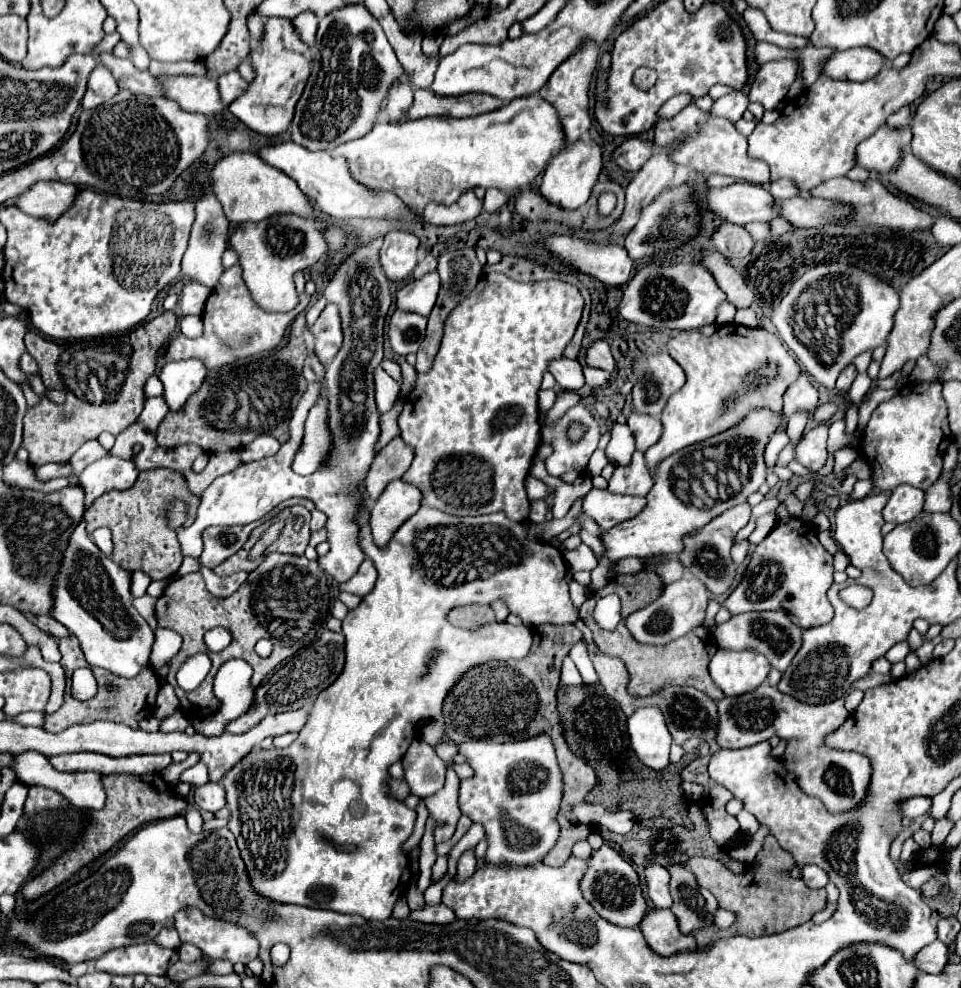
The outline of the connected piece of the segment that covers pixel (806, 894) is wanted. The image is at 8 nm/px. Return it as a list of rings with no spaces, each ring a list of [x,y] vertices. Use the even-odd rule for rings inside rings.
[[[765,826],[752,836],[750,841],[742,846],[734,847],[729,851],[729,856],[743,863],[752,863],[745,868],[743,874],[733,874],[725,864],[713,858],[693,858],[689,860],[689,868],[697,876],[699,886],[707,888],[715,898],[718,905],[737,916],[735,924],[731,926],[767,926],[775,924],[775,930],[719,930],[719,928],[701,928],[693,932],[697,944],[709,944],[715,938],[727,938],[727,936],[763,936],[763,934],[775,934],[775,932],[785,932],[793,926],[801,926],[811,920],[813,914],[823,910],[827,902],[827,892],[825,888],[813,890],[805,886],[801,878],[785,878],[783,872],[793,868],[793,856],[785,852],[773,834],[769,834]]]

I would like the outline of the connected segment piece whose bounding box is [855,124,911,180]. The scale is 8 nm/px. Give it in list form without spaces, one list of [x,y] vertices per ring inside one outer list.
[[[887,124],[881,126],[873,136],[857,146],[857,164],[869,172],[877,172],[883,180],[899,160],[899,152],[909,146],[911,130],[891,130]]]

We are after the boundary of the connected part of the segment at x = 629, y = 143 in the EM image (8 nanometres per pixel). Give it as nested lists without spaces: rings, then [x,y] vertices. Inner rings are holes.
[[[629,138],[613,152],[613,162],[625,172],[637,172],[653,156],[653,144],[641,138]]]

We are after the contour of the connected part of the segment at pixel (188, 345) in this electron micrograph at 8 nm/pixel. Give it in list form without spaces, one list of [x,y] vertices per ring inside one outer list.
[[[235,264],[227,268],[221,274],[221,280],[213,288],[211,296],[207,298],[205,312],[203,312],[203,334],[199,338],[189,339],[185,336],[177,336],[175,342],[167,344],[167,360],[183,360],[183,358],[199,358],[205,362],[207,368],[221,368],[225,364],[235,362],[237,358],[247,358],[261,353],[269,352],[277,348],[285,336],[287,326],[295,320],[299,312],[303,312],[309,306],[309,296],[305,294],[306,280],[303,272],[294,275],[294,283],[299,294],[299,304],[285,314],[265,312],[249,294],[243,278],[241,278],[241,266]]]

